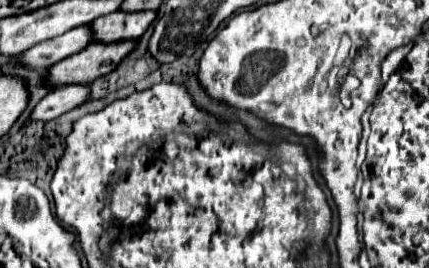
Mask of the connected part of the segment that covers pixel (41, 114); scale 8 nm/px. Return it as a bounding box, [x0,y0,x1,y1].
[26,85,90,123]

